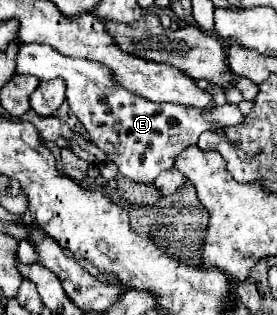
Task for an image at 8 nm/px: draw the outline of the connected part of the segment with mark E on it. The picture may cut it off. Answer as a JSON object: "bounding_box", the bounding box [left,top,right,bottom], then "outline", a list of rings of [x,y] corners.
{"bounding_box":[16,44,244,184],"outline":[[[20,44],[18,48],[18,58],[16,58],[16,74],[32,74],[40,80],[50,80],[50,78],[62,78],[66,82],[66,100],[86,132],[92,136],[92,142],[106,152],[108,160],[112,160],[120,174],[142,184],[150,184],[156,180],[156,176],[164,170],[172,168],[172,160],[186,150],[188,146],[194,146],[198,142],[198,136],[206,130],[212,130],[216,124],[220,126],[234,126],[244,120],[242,112],[237,105],[224,104],[216,106],[214,110],[200,110],[200,108],[188,108],[182,104],[158,104],[144,100],[142,96],[136,96],[124,88],[120,88],[114,80],[112,74],[102,68],[102,64],[90,62],[90,60],[74,60],[68,56],[62,56],[56,52],[52,46],[46,44]]]}

